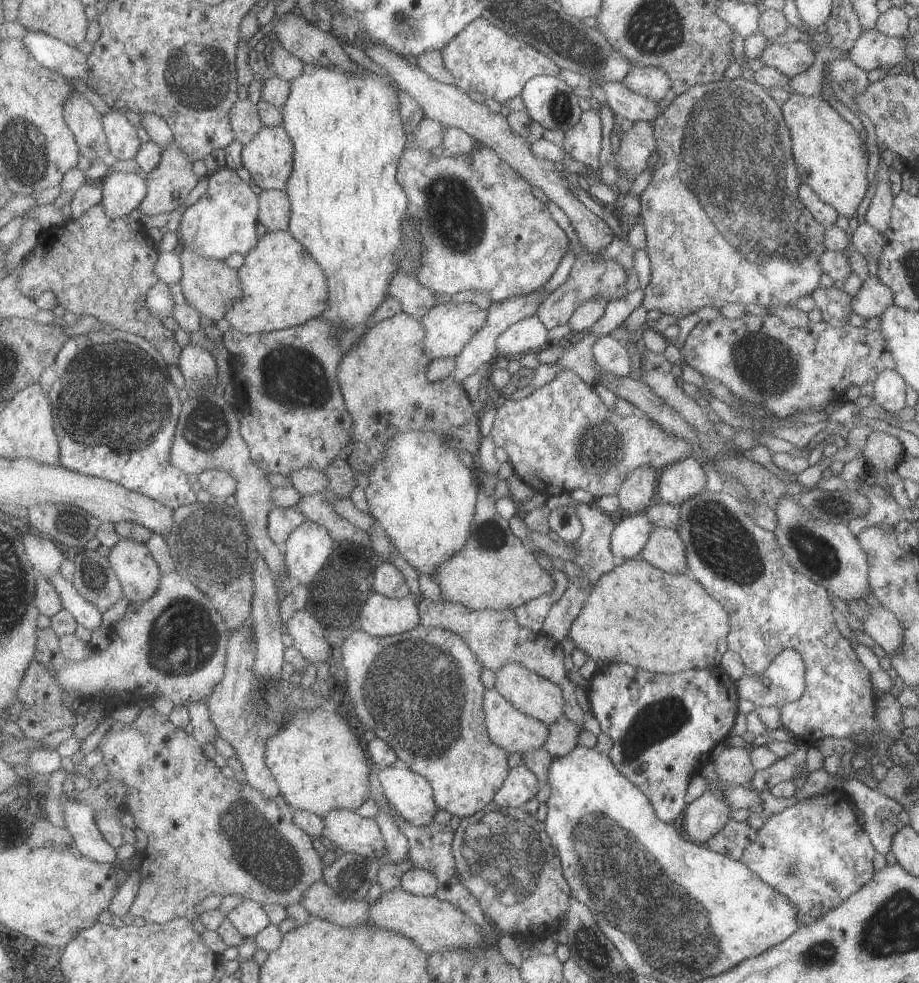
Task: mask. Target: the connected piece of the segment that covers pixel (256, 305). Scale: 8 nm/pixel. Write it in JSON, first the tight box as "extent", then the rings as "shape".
{"extent":[226,231,332,335],"shape":[[[268,231],[258,246],[246,255],[246,263],[239,271],[245,298],[230,306],[226,318],[232,328],[246,335],[303,325],[321,317],[332,307],[331,286],[325,268],[291,231]]]}

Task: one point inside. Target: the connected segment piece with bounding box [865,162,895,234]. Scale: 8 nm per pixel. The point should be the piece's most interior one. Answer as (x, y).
(878, 215)

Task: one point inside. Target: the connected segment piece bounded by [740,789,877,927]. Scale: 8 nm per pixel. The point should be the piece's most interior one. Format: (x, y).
(815, 852)

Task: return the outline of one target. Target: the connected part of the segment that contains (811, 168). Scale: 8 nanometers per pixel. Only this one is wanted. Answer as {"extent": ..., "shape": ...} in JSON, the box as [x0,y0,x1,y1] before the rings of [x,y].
{"extent":[781,92,868,219],"shape":[[[792,92],[781,104],[781,109],[791,132],[793,144],[793,155],[797,166],[797,171],[801,182],[814,189],[814,192],[822,199],[822,202],[835,208],[840,215],[847,219],[857,215],[858,206],[862,198],[866,196],[868,190],[868,156],[866,152],[865,140],[860,133],[848,122],[826,99],[818,95],[817,97],[807,97]]]}

